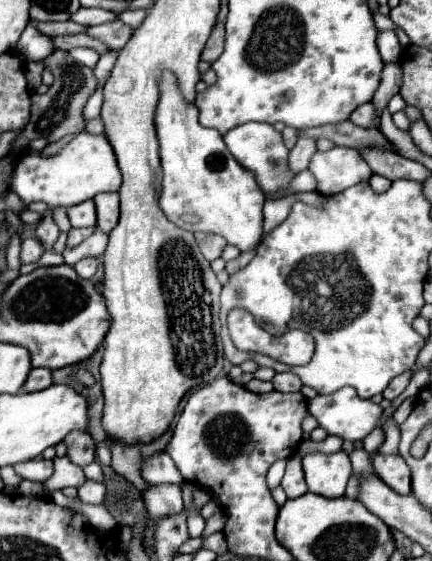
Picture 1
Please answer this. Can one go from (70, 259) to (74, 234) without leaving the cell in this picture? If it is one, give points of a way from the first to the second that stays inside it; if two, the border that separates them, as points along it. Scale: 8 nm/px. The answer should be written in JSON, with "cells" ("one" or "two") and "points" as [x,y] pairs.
{"cells":"two","points":[[67,248],[73,248],[77,245],[80,245],[86,238],[89,238],[94,233],[94,228]]}

